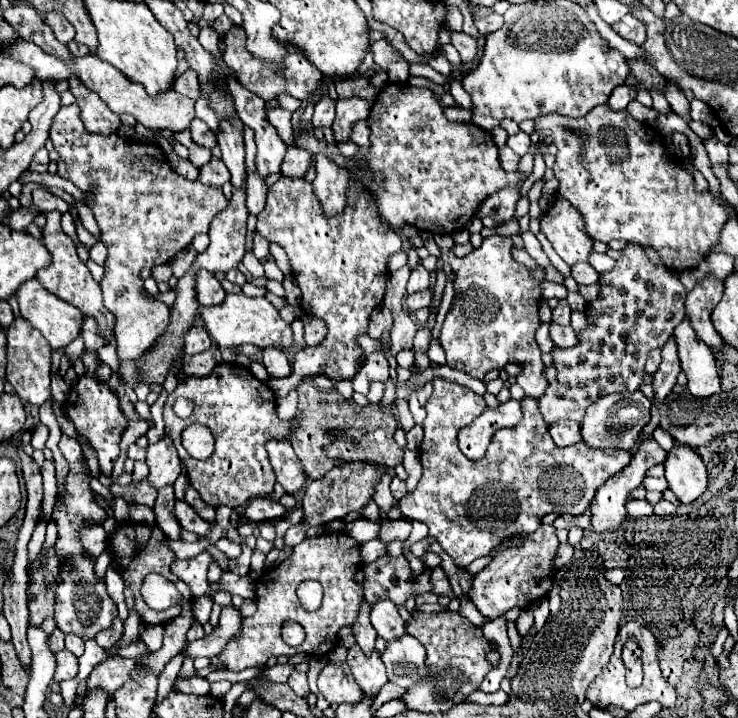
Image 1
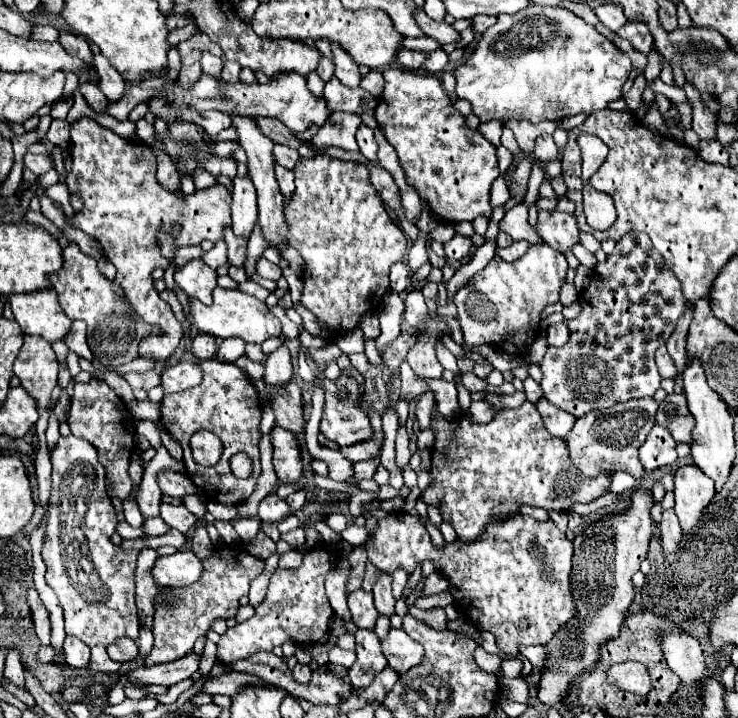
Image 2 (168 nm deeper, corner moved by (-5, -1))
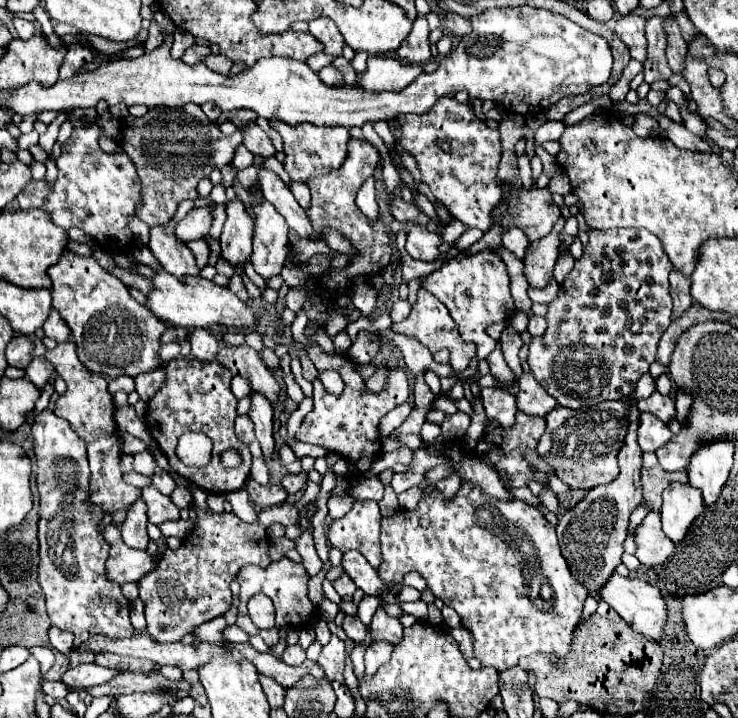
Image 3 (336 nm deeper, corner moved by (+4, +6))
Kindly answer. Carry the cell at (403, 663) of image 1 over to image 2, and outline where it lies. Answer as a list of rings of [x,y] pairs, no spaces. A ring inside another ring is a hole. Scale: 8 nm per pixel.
[[[391,627],[387,637],[381,641],[381,649],[389,665],[393,665],[399,675],[411,669],[413,665],[419,665],[423,657],[423,647],[415,643],[403,629],[395,627]]]

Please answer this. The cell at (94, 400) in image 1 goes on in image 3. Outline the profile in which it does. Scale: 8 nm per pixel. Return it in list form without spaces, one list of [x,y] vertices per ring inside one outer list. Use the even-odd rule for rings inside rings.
[[[72,342],[58,344],[54,350],[46,352],[46,358],[54,364],[58,376],[66,382],[66,392],[58,398],[54,414],[68,420],[72,430],[84,438],[88,444],[88,462],[90,462],[90,500],[98,504],[104,512],[118,512],[130,508],[130,504],[140,498],[140,488],[128,486],[122,480],[120,472],[120,440],[116,436],[114,422],[114,402],[108,392],[108,380],[100,374],[92,374],[76,356],[76,346]]]

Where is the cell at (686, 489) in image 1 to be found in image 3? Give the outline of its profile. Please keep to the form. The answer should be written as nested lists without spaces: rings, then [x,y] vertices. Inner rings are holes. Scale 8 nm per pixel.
[[[672,482],[672,486],[664,490],[664,502],[660,508],[662,530],[674,544],[680,544],[688,526],[696,516],[702,514],[702,510],[704,500],[700,498],[700,490],[688,482]]]

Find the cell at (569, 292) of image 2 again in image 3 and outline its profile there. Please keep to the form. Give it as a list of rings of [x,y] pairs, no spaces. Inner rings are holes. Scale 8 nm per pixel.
[[[560,254],[558,262],[556,262],[556,266],[554,266],[554,280],[556,280],[558,284],[564,282],[564,278],[570,274],[572,266],[574,266],[574,258],[572,258],[570,254],[568,254],[568,256],[562,256],[562,254]]]

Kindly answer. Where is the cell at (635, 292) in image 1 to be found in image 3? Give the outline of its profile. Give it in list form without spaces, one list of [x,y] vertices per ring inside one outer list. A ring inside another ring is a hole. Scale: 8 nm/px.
[[[612,228],[612,230],[590,230],[590,242],[584,248],[584,254],[580,260],[576,260],[572,272],[568,274],[568,278],[564,280],[564,284],[560,286],[560,294],[554,302],[548,304],[548,314],[546,314],[546,322],[548,328],[542,336],[532,338],[530,342],[530,354],[528,354],[528,364],[530,370],[534,374],[534,378],[540,382],[540,386],[558,400],[560,406],[566,408],[582,408],[582,406],[594,406],[598,402],[604,400],[622,400],[626,398],[638,384],[638,378],[642,378],[650,364],[656,358],[656,344],[662,336],[662,332],[670,326],[670,312],[672,312],[672,298],[668,294],[668,276],[672,272],[672,264],[668,270],[668,256],[664,254],[664,248],[660,244],[660,240],[650,234],[644,228]]]

